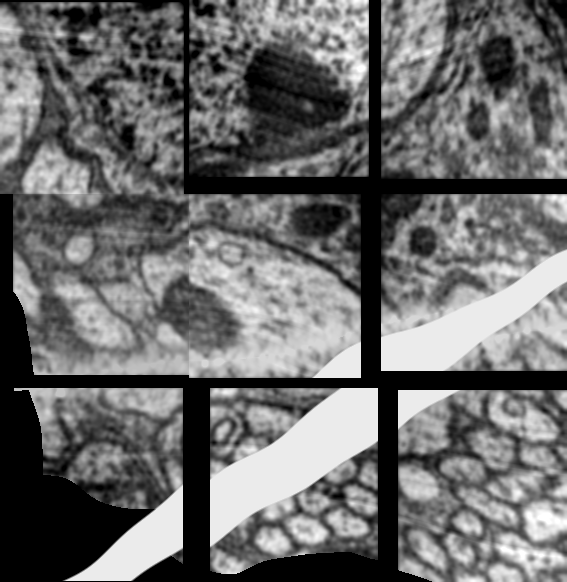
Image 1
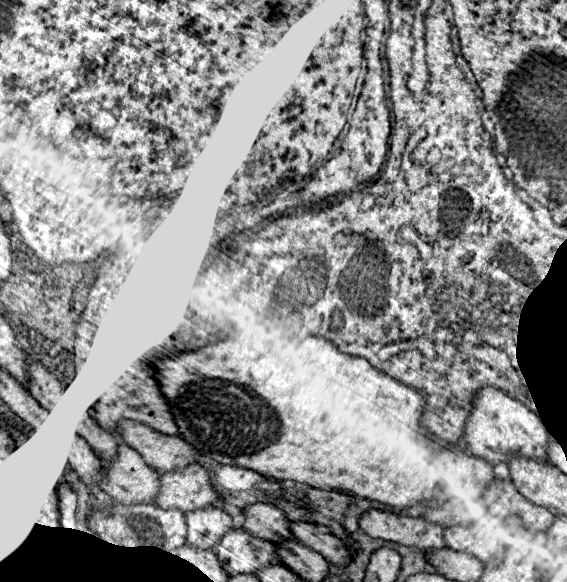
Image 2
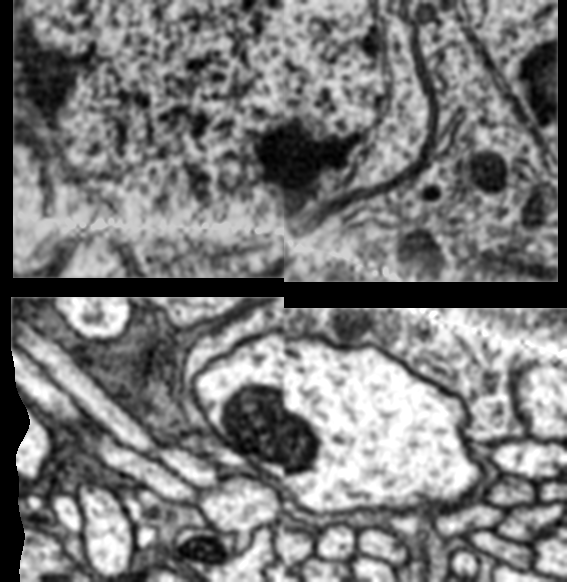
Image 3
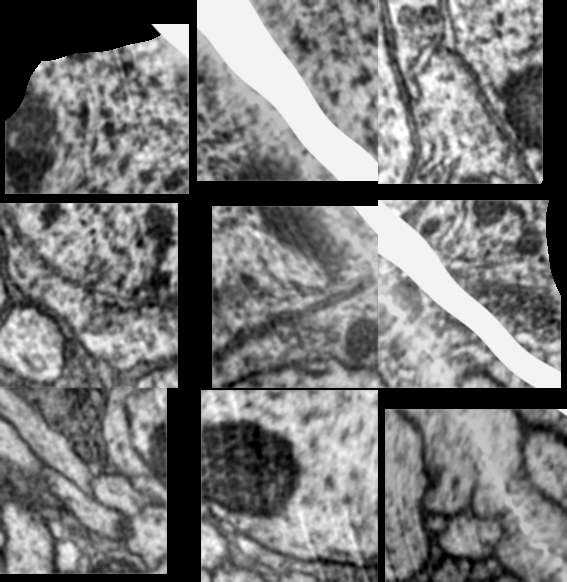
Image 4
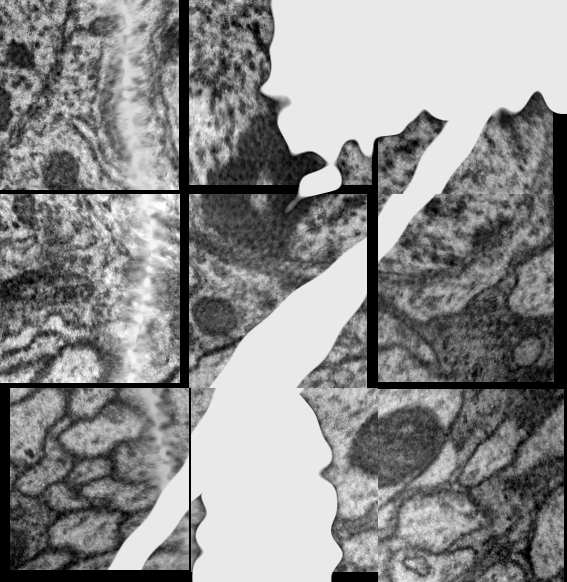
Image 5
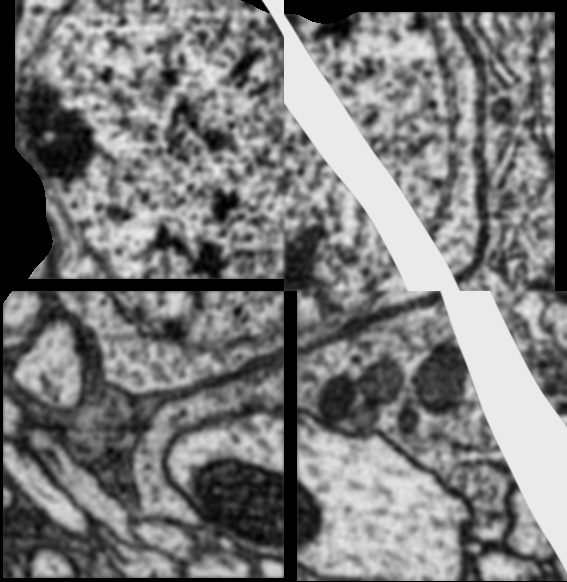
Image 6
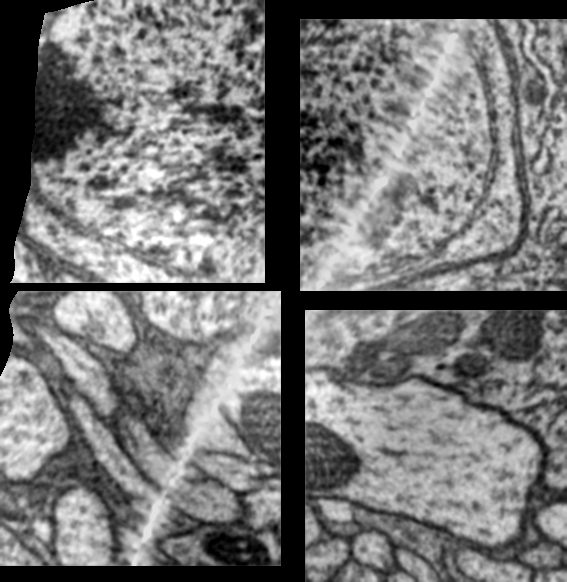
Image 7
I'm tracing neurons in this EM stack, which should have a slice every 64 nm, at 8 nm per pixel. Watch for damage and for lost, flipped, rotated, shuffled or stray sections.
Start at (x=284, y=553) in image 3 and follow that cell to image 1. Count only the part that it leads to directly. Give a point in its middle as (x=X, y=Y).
(x=273, y=421)

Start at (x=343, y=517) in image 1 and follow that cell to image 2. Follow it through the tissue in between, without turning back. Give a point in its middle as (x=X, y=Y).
(x=278, y=581)

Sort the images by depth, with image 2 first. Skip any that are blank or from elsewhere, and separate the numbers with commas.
2, 7, 6, 4, 3, 5, 1

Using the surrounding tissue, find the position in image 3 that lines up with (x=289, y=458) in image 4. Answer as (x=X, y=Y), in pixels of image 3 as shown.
(x=315, y=428)

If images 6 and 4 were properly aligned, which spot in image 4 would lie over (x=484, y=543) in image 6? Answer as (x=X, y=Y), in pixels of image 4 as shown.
(x=456, y=516)

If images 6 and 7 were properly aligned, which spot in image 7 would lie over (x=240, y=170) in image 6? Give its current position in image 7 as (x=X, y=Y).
(x=244, y=134)

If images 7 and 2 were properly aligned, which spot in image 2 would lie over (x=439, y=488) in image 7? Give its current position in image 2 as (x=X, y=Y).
(x=339, y=449)

